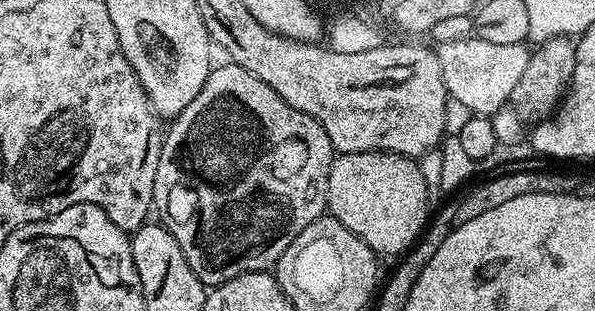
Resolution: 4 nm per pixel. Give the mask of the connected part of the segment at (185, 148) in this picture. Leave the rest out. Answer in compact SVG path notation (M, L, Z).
M229 62L223 64L223 68L215 67L208 74L204 86L200 86L200 94L196 94L196 98L192 98L192 102L188 102L188 106L184 106L180 115L169 121L167 128L170 129L167 132L165 129L162 136L162 149L158 152L158 165L153 177L153 211L156 216L158 212L157 219L162 227L172 234L172 238L176 238L176 242L180 246L184 258L188 258L188 266L192 266L196 278L200 278L200 282L207 286L223 284L240 274L265 272L273 269L284 254L284 250L288 250L288 246L292 246L296 234L300 234L300 230L307 228L311 222L318 220L327 211L328 174L336 155L328 134L324 134L324 126L320 126L320 122L316 122L316 118L288 106L288 102L284 102L284 98L280 98L280 94L276 94L276 90L272 90L272 86L260 82L260 78L256 78L256 74L248 74L248 70L244 70L238 64Z

